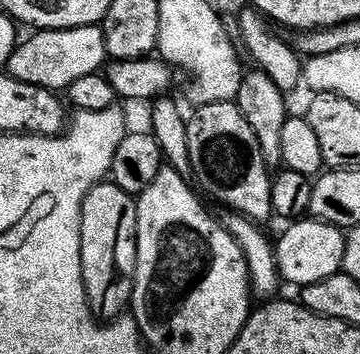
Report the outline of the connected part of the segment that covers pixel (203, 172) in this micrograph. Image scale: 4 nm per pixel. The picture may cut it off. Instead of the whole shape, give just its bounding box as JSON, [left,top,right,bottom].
[186,101,272,224]

